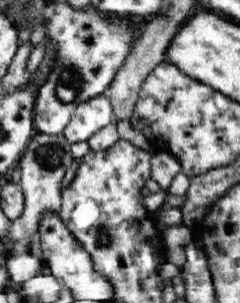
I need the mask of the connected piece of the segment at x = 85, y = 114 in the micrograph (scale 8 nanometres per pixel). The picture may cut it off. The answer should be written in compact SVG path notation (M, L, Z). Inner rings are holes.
M101 93L87 99L75 107L70 122L63 130L62 135L71 144L85 142L109 124L113 123L111 99Z

